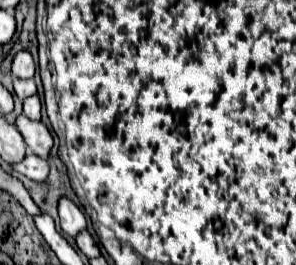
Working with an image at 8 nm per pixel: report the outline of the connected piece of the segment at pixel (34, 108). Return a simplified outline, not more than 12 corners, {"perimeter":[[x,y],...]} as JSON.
{"perimeter":[[37,95],[23,99],[23,113],[29,119],[41,119]]}

